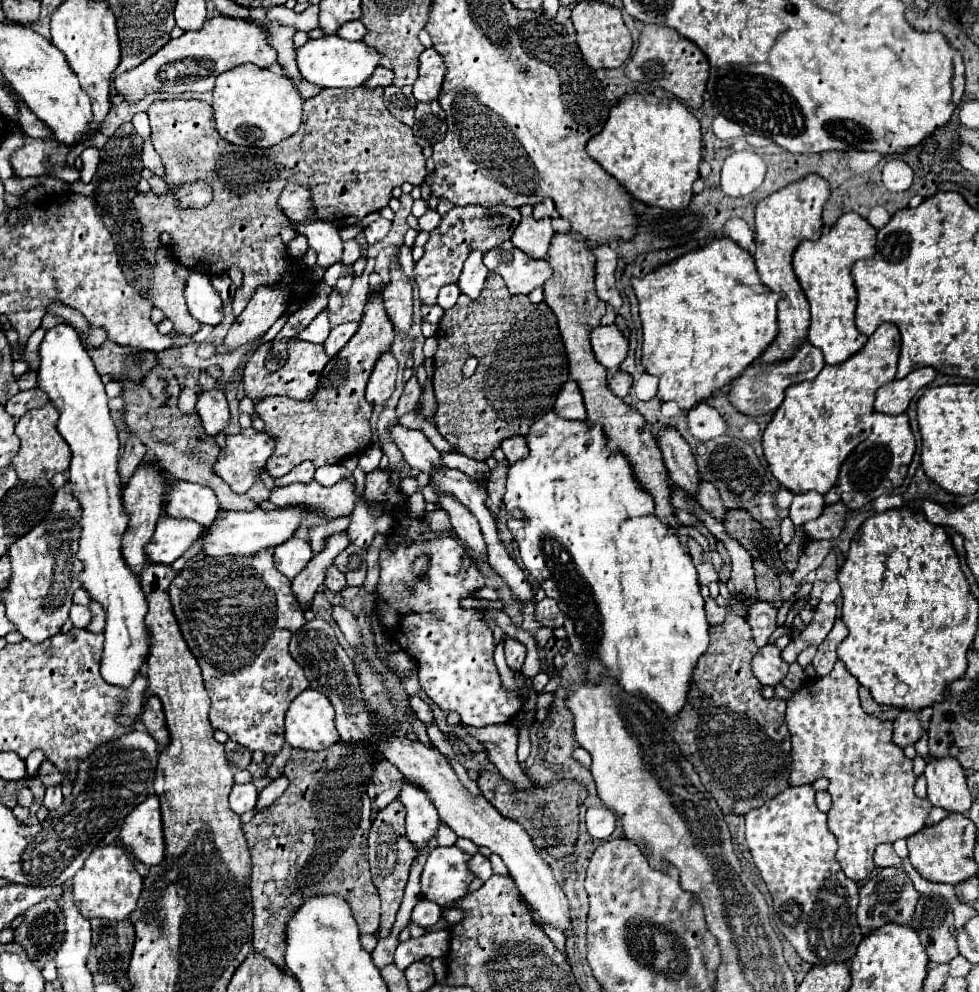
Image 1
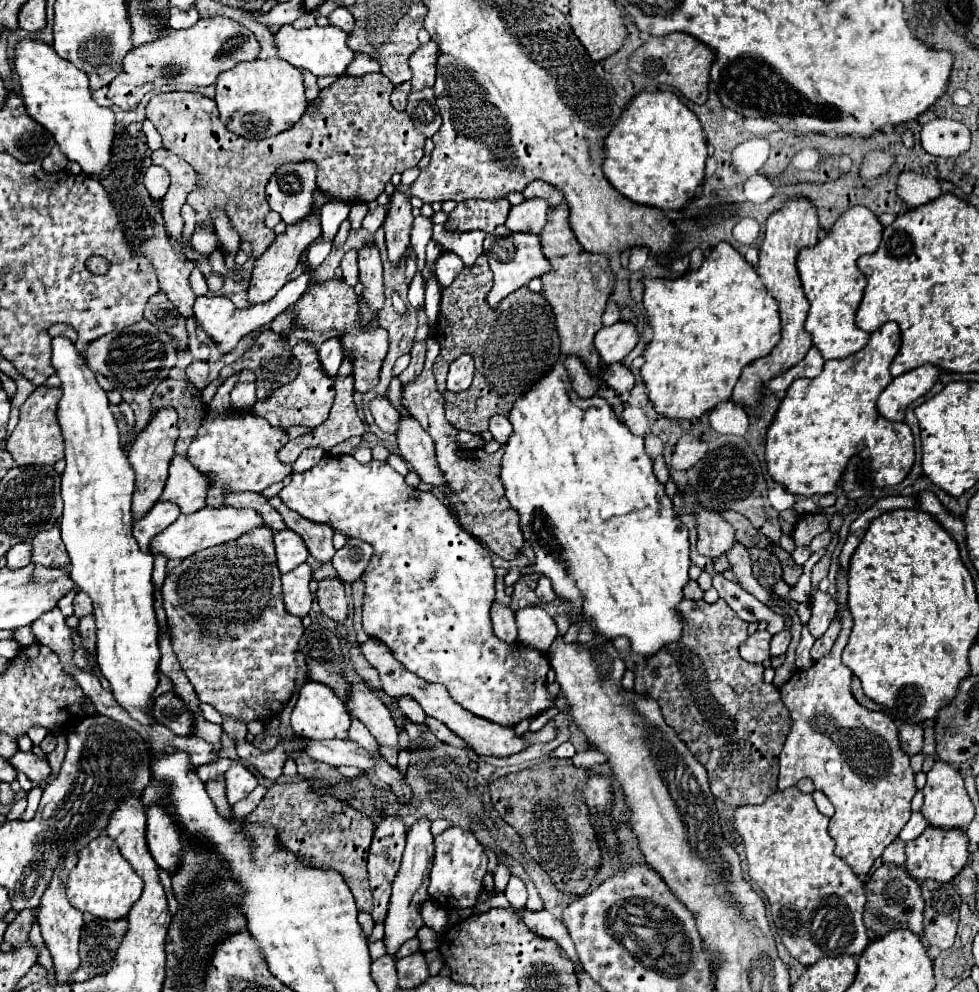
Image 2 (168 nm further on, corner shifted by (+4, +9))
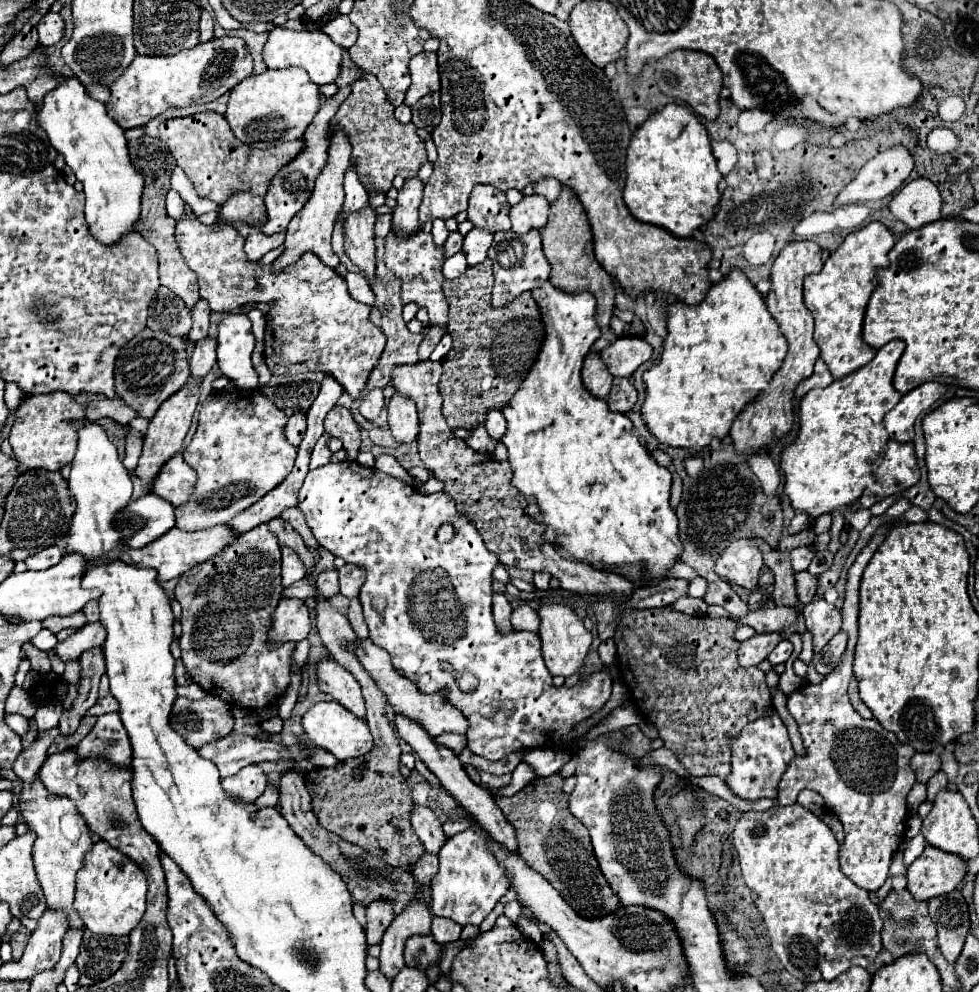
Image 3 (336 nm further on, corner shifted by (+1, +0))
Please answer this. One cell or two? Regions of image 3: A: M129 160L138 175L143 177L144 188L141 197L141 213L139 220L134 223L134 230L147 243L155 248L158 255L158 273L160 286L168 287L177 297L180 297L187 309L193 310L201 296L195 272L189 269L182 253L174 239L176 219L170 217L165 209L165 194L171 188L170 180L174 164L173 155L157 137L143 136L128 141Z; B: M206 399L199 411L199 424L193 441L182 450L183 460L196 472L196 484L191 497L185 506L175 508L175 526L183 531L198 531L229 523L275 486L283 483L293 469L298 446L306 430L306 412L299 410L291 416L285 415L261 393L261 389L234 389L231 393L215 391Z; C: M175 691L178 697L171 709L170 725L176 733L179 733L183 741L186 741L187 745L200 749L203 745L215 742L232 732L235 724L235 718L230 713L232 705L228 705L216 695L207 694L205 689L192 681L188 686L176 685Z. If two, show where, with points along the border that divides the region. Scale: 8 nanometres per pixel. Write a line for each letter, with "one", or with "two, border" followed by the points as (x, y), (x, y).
A: one
B: two, border (288, 416), (284, 424), (283, 434), (289, 442), (297, 447)
C: two, border (207, 694), (195, 700), (181, 695), (178, 696)

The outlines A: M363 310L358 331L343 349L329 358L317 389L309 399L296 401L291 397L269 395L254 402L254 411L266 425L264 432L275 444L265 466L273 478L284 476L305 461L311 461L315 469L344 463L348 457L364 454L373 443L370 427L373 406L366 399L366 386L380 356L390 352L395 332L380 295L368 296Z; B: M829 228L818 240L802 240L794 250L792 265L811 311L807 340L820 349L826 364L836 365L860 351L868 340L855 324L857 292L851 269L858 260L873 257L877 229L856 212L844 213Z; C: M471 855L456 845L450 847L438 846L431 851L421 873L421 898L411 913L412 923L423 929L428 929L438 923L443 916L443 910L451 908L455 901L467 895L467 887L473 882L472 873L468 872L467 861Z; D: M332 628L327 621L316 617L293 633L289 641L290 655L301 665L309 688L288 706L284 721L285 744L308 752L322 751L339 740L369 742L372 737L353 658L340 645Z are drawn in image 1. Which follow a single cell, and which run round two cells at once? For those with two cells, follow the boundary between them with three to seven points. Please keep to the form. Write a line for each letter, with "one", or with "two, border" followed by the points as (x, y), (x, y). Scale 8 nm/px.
A: one
B: one
C: two, border (421, 897), (424, 896), (429, 900), (434, 900), (443, 909)
D: two, border (309, 688), (319, 690), (329, 701), (334, 712), (333, 723), (340, 739)

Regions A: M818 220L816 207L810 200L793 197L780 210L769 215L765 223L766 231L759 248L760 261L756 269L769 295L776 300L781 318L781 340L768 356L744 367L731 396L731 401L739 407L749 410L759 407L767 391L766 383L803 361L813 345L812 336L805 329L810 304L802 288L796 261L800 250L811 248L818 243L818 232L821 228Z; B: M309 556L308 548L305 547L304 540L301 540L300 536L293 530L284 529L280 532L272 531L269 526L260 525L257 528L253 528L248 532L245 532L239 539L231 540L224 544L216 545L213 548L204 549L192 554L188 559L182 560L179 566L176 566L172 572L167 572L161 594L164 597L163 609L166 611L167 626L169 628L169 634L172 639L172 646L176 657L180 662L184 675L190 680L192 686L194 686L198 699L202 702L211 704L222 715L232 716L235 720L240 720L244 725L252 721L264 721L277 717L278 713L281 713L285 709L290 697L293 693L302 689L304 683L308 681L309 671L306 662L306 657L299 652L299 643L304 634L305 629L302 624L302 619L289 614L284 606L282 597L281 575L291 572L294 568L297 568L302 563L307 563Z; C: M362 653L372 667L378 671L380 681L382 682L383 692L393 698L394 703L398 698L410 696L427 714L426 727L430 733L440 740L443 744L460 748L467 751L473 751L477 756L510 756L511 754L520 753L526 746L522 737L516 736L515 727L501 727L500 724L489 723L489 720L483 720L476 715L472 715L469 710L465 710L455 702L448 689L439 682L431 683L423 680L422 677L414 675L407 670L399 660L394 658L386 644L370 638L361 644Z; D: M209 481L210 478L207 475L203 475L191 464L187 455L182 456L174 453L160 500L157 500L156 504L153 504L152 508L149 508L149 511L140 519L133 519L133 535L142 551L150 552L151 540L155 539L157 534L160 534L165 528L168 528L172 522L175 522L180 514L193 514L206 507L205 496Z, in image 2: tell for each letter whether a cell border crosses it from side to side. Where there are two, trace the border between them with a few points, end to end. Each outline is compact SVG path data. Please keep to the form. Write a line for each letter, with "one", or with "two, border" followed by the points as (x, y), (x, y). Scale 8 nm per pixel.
A: one
B: two, border (275, 533), (272, 539), (277, 568), (281, 574)
C: two, border (427, 717), (435, 718), (449, 727), (473, 750)
D: two, border (160, 500), (171, 501), (181, 513)

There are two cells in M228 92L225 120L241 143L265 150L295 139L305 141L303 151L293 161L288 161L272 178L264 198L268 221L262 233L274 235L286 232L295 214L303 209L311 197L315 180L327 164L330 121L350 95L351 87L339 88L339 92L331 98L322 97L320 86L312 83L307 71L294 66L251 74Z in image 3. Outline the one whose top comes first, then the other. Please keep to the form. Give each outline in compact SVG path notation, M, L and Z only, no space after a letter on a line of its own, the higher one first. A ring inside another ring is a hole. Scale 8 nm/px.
M295 66L251 74L228 92L225 120L235 137L254 149L265 150L302 139L322 104L320 86L312 83L307 71Z
M345 86L339 88L339 92L331 98L322 97L322 104L319 111L316 113L315 118L307 127L302 139L305 141L303 151L295 157L293 161L288 161L287 165L278 171L274 178L271 180L267 188L267 194L264 198L266 212L268 214L268 221L263 227L262 233L265 235L274 235L280 232L286 232L287 227L295 214L303 209L306 201L313 193L314 183L317 176L325 167L328 161L329 141L329 127L330 121L339 110L341 103L351 93L351 87Z

